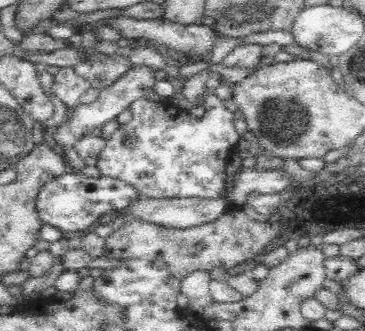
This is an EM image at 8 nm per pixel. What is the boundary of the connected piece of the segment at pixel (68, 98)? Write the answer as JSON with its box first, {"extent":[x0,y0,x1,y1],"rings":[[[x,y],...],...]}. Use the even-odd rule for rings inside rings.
{"extent":[52,66,91,118],"rings":[[[73,66],[61,67],[52,84],[52,93],[59,97],[67,105],[66,115],[69,118],[79,106],[79,97],[87,93],[91,82],[85,77],[79,76]]]}

